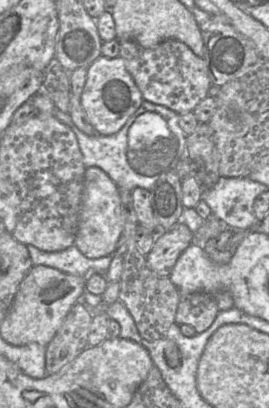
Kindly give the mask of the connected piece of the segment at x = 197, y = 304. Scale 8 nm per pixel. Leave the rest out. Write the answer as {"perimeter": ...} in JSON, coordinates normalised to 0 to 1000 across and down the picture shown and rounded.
{"perimeter":[[[669,721],[651,789],[662,797],[706,797],[732,816],[747,816],[784,799],[814,765],[807,740],[781,721]]]}

